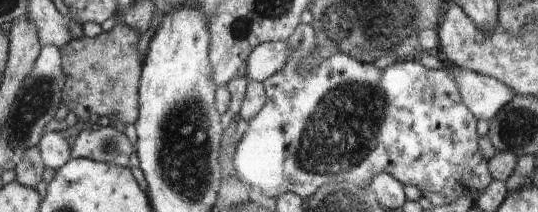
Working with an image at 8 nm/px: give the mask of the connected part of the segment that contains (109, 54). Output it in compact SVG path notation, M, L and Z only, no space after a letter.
M125 23L115 25L111 31L101 31L99 36L89 38L87 35L79 39L71 39L60 50L62 73L65 84L62 90L62 104L66 104L71 120L82 120L88 124L94 117L117 116L123 124L134 125L138 117L138 88L142 61L137 53L137 42L140 39L138 31L134 31Z

